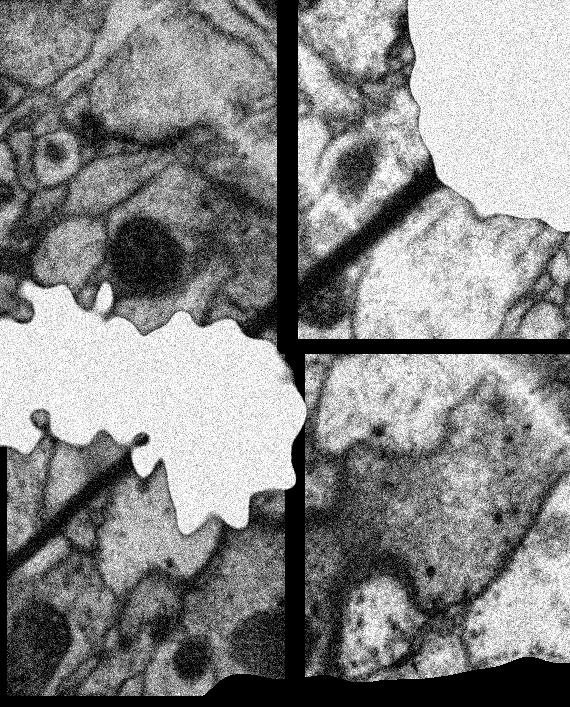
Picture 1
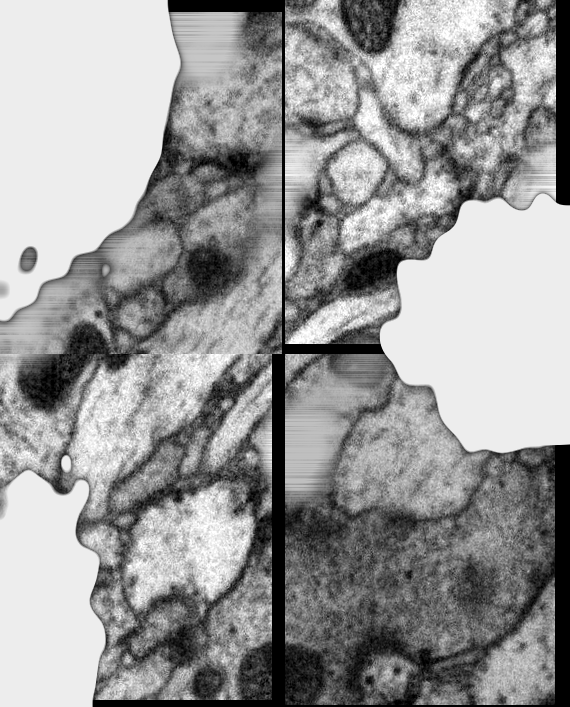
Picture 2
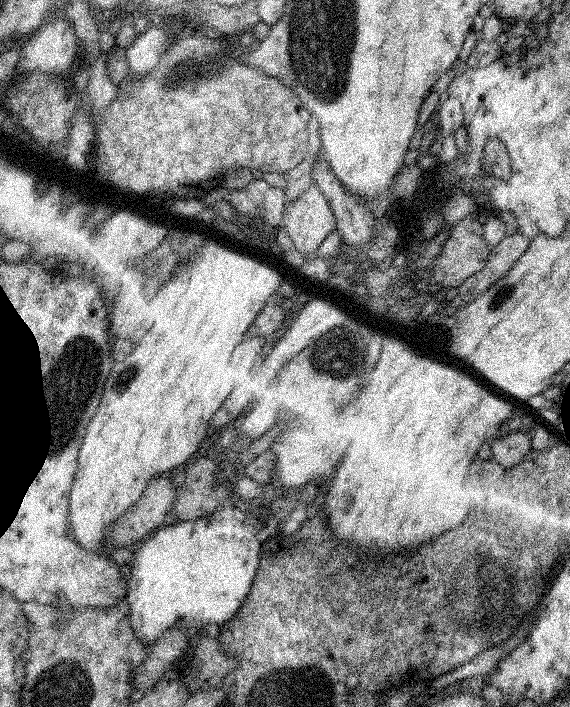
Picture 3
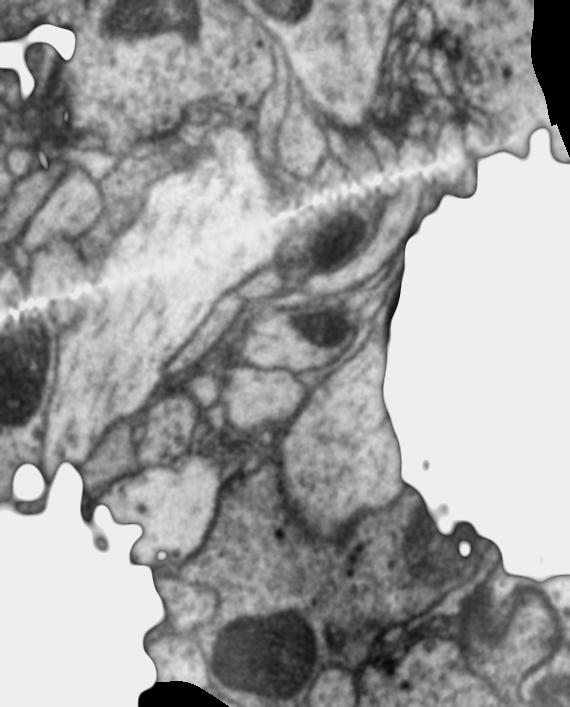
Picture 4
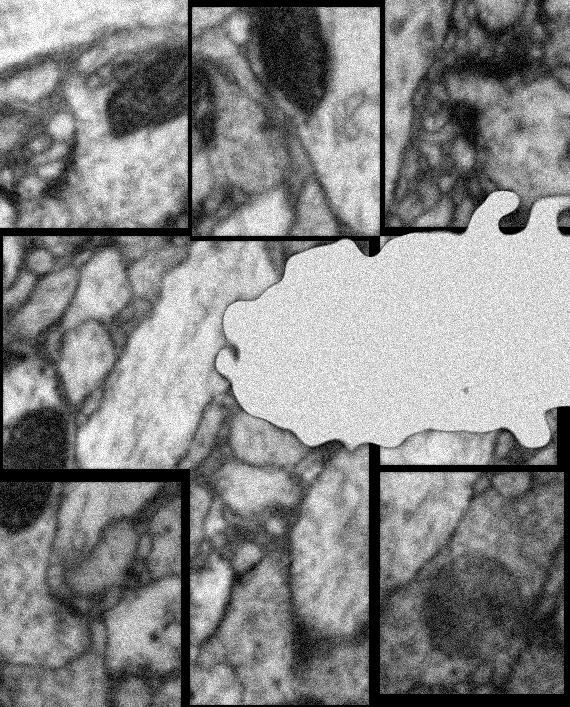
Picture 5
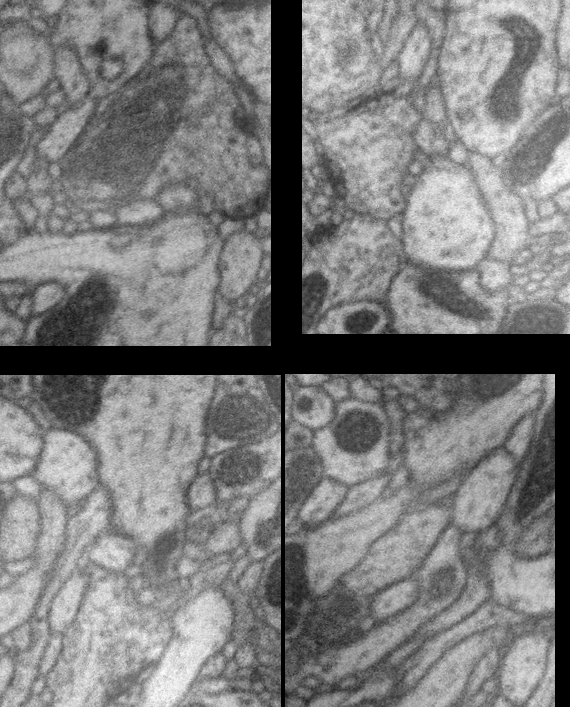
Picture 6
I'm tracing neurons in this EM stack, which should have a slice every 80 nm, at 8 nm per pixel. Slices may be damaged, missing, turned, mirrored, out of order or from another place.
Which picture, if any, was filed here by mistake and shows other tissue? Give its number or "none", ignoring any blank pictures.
6

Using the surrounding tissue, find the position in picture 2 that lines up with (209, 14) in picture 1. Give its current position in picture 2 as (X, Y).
(303, 34)

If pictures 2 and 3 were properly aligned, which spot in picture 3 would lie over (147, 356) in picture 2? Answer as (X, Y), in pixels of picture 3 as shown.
(149, 388)

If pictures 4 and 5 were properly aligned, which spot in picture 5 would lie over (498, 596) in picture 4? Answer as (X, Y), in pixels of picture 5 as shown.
(534, 671)

